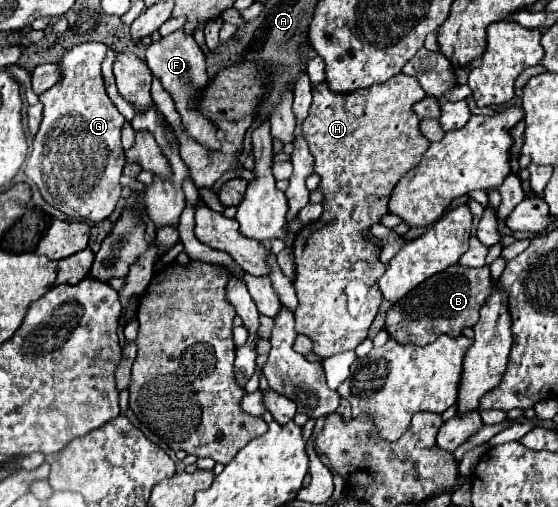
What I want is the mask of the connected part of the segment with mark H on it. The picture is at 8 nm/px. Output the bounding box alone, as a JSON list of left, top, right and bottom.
[293,74,429,358]

